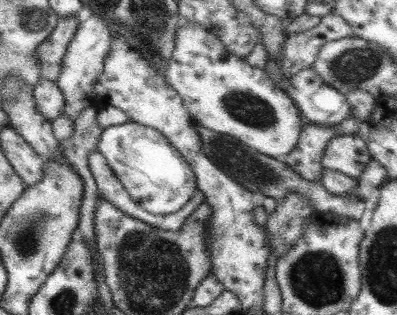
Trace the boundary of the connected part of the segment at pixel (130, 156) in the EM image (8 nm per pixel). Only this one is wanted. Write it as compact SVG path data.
M126 122L104 128L97 150L106 158L129 196L154 215L168 215L182 209L197 188L190 164L163 133L146 125Z

